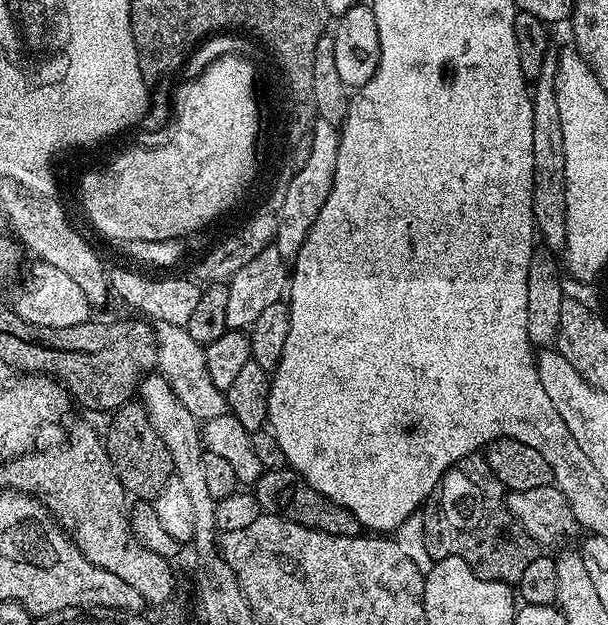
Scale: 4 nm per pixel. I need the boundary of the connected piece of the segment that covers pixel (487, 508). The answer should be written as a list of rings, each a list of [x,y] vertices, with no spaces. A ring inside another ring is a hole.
[[[477,451],[458,459],[442,475],[436,489],[430,494],[422,506],[424,513],[424,549],[432,556],[433,562],[447,557],[457,557],[471,567],[482,579],[519,583],[522,571],[526,571],[529,563],[534,563],[538,556],[535,539],[526,535],[526,531],[512,518],[512,512],[506,504],[504,484],[490,471],[488,458],[483,452]]]

